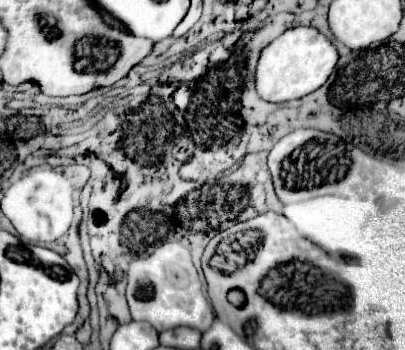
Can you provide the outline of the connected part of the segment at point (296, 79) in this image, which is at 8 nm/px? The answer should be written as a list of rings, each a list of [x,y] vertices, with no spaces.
[[[292,27],[262,49],[256,65],[256,91],[264,101],[284,103],[300,99],[326,83],[338,61],[336,47],[314,27]]]

